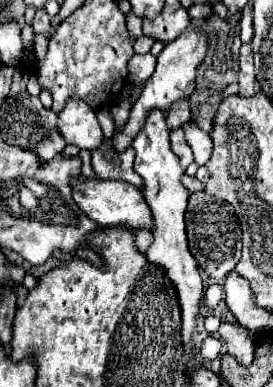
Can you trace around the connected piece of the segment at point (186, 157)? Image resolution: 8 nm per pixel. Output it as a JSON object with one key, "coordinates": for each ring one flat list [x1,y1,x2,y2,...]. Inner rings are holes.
{"coordinates":[[182,129,172,131,172,133,170,133,170,143,172,143,172,151,174,151,174,153,176,153,176,157,180,159,180,165,186,169,186,167,194,161,194,155,192,155,190,145,186,143,184,131,182,131]]}

